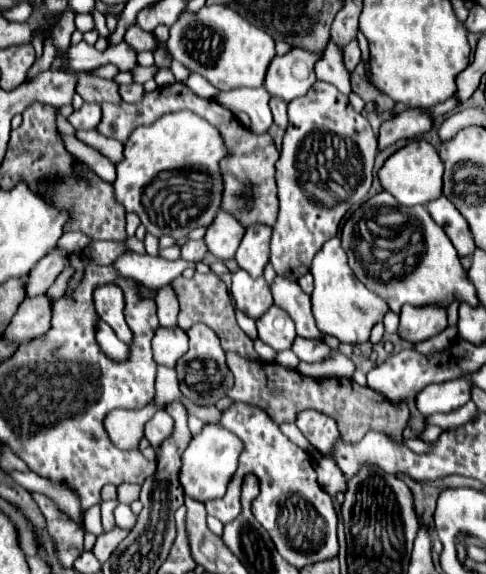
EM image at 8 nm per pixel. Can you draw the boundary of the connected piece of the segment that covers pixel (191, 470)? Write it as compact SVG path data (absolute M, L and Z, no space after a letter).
M208 424L202 428L200 434L192 438L188 448L184 450L182 456L182 470L180 470L180 482L184 486L184 494L192 496L194 500L208 502L214 498L222 498L226 494L226 486L232 480L236 468L238 468L238 458L244 450L244 444L238 436L228 432L222 426Z

